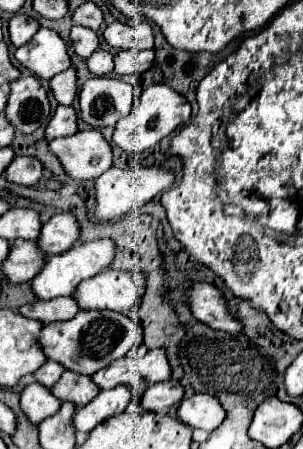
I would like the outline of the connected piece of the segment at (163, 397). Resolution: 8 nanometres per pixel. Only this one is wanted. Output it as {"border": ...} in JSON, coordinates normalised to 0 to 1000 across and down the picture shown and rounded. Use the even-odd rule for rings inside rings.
{"border":[[[564,842],[545,851],[518,851],[518,860],[492,860],[472,878],[472,886],[459,895],[436,891],[419,904],[413,918],[452,918],[465,909],[479,913],[512,913],[521,922],[551,922],[564,904],[591,900],[604,891],[611,878],[611,860]]]}

